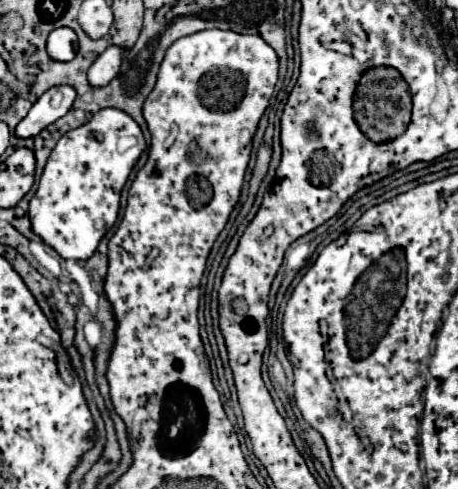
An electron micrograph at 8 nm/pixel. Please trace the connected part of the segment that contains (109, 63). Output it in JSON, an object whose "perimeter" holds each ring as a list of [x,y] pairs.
{"perimeter":[[[108,47],[88,69],[88,83],[92,87],[106,87],[120,71],[122,63],[122,49],[120,47]]]}

